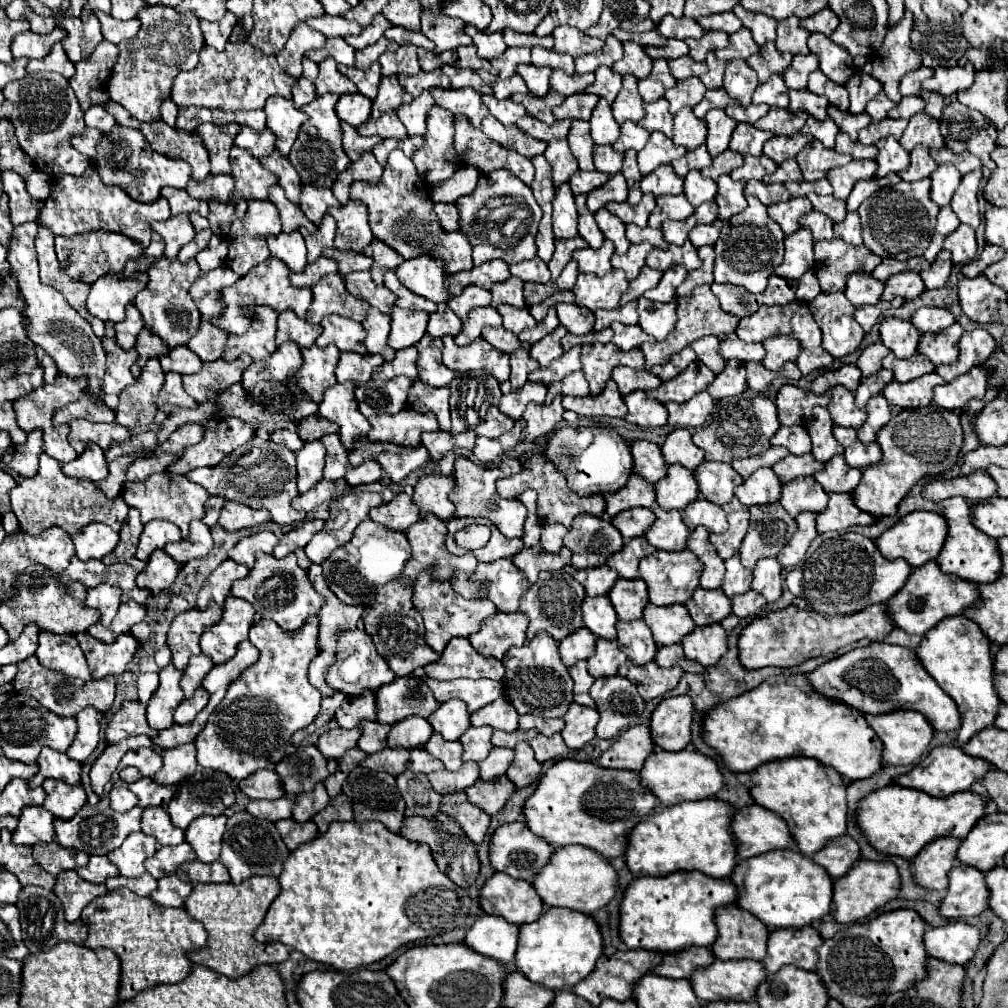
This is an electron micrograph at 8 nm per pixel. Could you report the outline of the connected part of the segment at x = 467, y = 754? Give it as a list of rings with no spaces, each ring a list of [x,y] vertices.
[[[483,726],[483,728],[467,728],[463,732],[463,736],[459,738],[459,742],[463,744],[463,760],[473,760],[473,762],[481,762],[487,758],[487,754],[491,752],[493,744],[491,744],[491,734],[493,728]]]

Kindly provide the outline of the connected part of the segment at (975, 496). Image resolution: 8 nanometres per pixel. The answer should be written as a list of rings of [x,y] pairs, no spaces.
[[[971,472],[967,476],[933,480],[923,488],[923,496],[935,504],[953,496],[963,496],[969,502],[981,502],[989,496],[995,496],[995,492],[997,486],[987,472]]]

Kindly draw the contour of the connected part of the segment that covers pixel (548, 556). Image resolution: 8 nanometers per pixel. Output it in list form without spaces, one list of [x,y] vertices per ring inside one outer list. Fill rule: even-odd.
[[[533,546],[517,552],[517,556],[513,556],[513,562],[521,572],[527,574],[529,582],[533,584],[541,570],[561,570],[563,566],[567,566],[571,562],[571,552],[569,548],[563,546],[561,552],[551,554],[551,552],[545,552],[545,548],[541,546]]]

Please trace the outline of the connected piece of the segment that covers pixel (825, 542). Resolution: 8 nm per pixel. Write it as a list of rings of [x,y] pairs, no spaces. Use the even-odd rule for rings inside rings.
[[[829,532],[819,534],[813,540],[809,552],[805,554],[805,560],[787,572],[785,584],[793,596],[807,600],[811,610],[825,616],[835,616],[855,614],[871,604],[887,602],[903,588],[909,572],[911,566],[905,560],[883,558],[869,538],[855,532]]]

